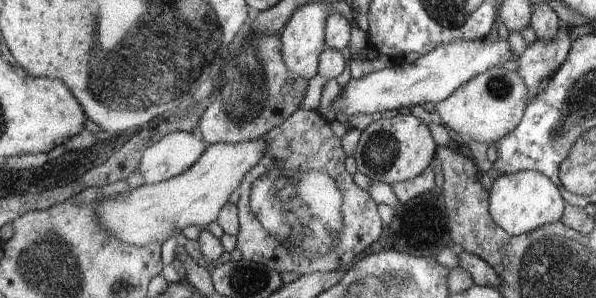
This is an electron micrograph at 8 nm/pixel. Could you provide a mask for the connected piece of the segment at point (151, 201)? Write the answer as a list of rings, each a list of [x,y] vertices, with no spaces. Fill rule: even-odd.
[[[262,138],[235,145],[211,144],[203,152],[201,159],[186,172],[167,181],[143,184],[127,193],[103,199],[97,207],[99,223],[119,241],[139,247],[145,247],[148,241],[159,241],[163,244],[176,232],[182,233],[189,225],[205,228],[218,219],[222,208],[229,203],[231,193],[241,187],[246,173],[262,160],[266,151],[267,142]]]

